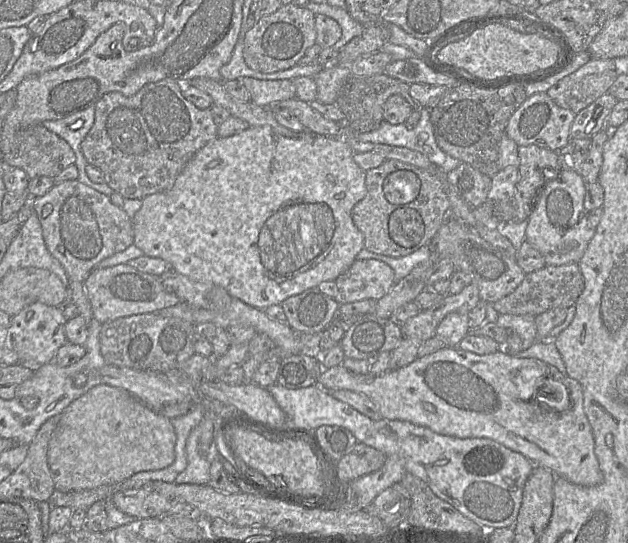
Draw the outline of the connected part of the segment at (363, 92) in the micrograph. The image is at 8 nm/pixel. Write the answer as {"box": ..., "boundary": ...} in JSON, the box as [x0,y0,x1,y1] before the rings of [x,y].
{"box":[335,74,421,133],"boundary":[[[384,74],[358,77],[350,76],[342,84],[335,104],[345,116],[349,128],[354,133],[366,133],[377,129],[383,122],[383,109],[387,99],[392,95],[404,98],[414,109],[421,106],[410,96],[409,84]]]}

